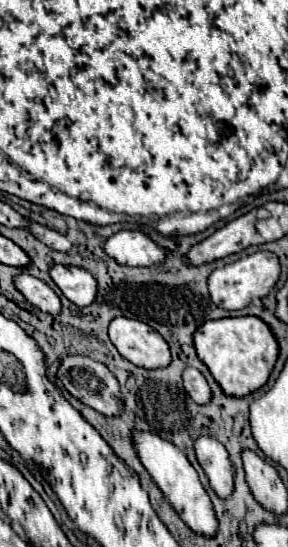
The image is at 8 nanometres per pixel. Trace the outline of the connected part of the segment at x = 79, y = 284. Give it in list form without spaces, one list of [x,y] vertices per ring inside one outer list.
[[[54,264],[50,268],[50,276],[62,290],[62,294],[76,306],[90,306],[94,302],[98,292],[98,282],[88,270],[78,266]]]

